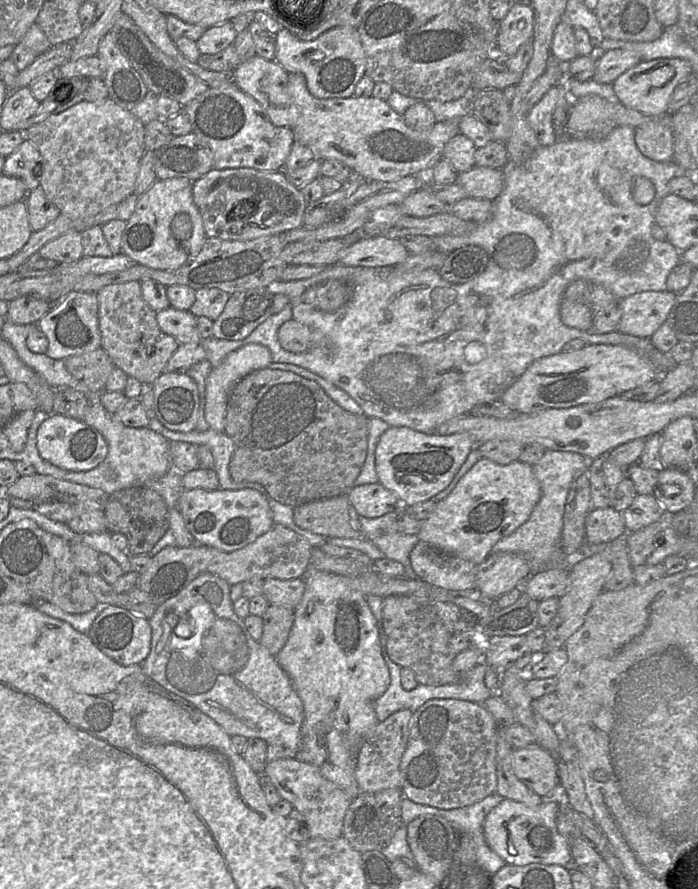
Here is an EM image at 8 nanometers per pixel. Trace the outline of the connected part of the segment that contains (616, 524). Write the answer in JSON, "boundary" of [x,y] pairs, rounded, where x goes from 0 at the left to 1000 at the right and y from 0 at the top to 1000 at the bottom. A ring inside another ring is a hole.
{"boundary":[[[878,570],[848,571],[840,582],[840,611],[875,610],[885,605],[894,605],[897,600],[891,577]]]}

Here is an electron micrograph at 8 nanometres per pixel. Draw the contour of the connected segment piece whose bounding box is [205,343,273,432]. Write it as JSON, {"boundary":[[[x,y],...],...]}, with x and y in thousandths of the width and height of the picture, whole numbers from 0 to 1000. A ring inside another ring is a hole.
{"boundary":[[[354,387],[325,399],[297,424],[294,471],[302,484],[321,486],[327,450],[338,431],[364,416],[390,408],[385,393],[374,387]]]}

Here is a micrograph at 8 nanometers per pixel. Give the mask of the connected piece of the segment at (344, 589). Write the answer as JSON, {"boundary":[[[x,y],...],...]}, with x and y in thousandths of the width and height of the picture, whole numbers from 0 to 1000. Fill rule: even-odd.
{"boundary":[[[448,636],[441,637],[433,648],[437,656],[437,665],[430,678],[421,685],[421,700],[417,710],[408,727],[394,738],[394,741],[414,760],[421,775],[436,793],[436,811],[431,817],[431,838],[430,843],[424,846],[424,854],[454,863],[467,876],[484,883],[501,898],[507,899],[517,892],[509,875],[511,848],[519,834],[543,813],[534,793],[537,787],[556,775],[560,763],[556,749],[547,738],[540,699],[524,676],[524,670],[514,665],[503,663],[490,654],[490,649],[489,647],[456,641]]]}

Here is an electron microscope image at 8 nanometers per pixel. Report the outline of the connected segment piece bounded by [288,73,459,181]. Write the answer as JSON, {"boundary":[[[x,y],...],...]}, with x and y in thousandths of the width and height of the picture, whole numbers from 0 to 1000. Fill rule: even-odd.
{"boundary":[[[414,82],[413,105],[430,125],[428,134],[418,144],[423,159],[443,165],[451,172],[451,179],[483,180],[523,204],[566,204],[585,197],[607,196],[633,179],[638,163],[658,150],[656,135],[625,137],[610,146],[590,145],[553,112],[534,108],[453,110],[443,103],[437,87],[430,82]]]}

